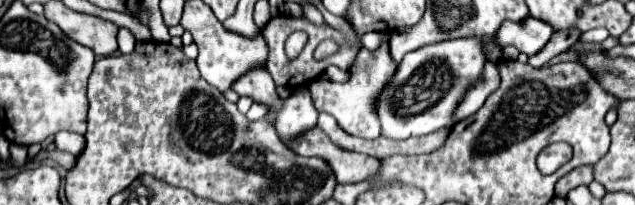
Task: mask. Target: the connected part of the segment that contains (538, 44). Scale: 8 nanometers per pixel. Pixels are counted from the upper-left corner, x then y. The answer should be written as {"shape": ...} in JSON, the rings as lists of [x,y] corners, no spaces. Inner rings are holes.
{"shape":[[[526,17],[524,21],[504,21],[504,25],[500,25],[500,29],[496,31],[496,37],[484,39],[484,51],[488,51],[488,45],[494,43],[498,47],[508,47],[514,45],[518,51],[526,53],[528,57],[538,53],[552,37],[552,25],[546,25],[546,21],[534,19],[534,17]]]}

